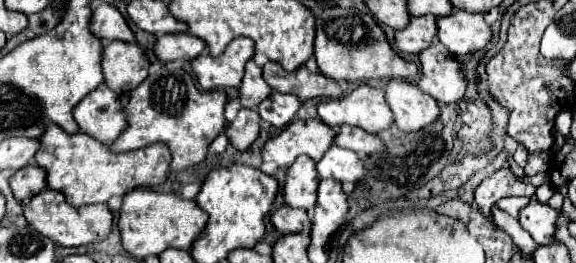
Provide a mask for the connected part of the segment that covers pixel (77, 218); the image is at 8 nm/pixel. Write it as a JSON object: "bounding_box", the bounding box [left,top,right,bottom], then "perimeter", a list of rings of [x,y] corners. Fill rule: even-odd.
{"bounding_box":[24,189,114,247],"perimeter":[[[44,189],[42,193],[34,195],[24,205],[24,217],[34,229],[50,237],[56,245],[64,245],[64,247],[80,247],[80,245],[104,241],[114,225],[114,215],[108,209],[108,205],[84,205],[82,209],[74,209],[66,203],[66,197],[62,197],[62,193],[54,189]]]}

